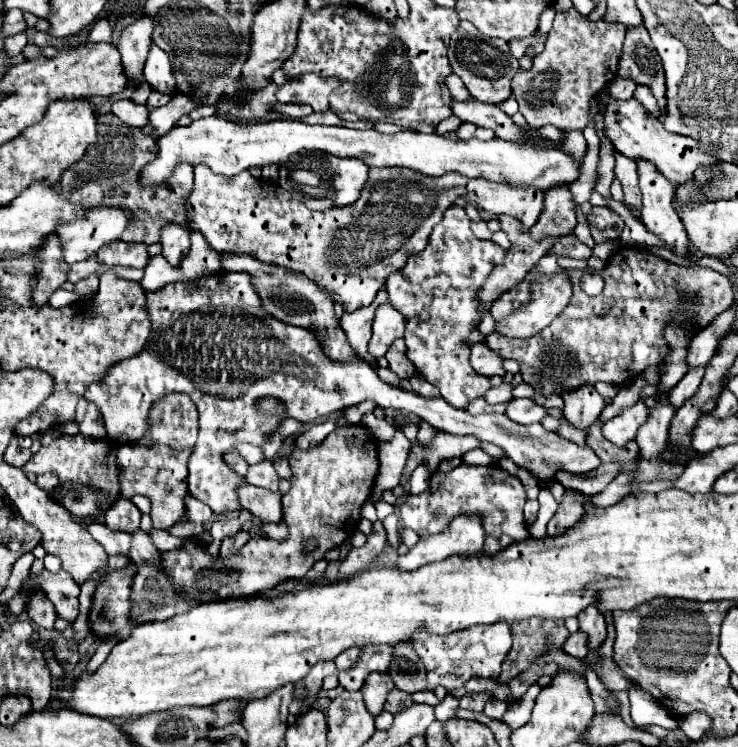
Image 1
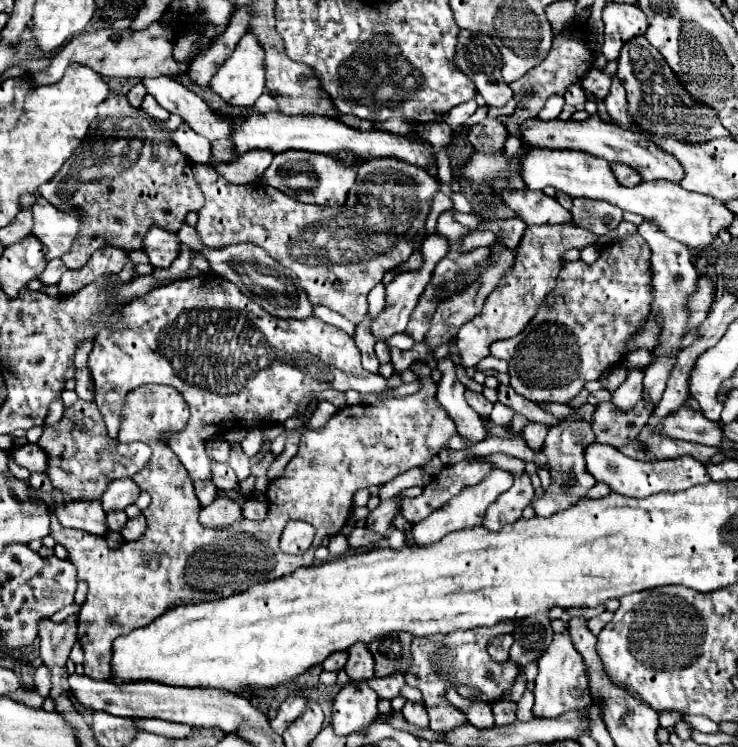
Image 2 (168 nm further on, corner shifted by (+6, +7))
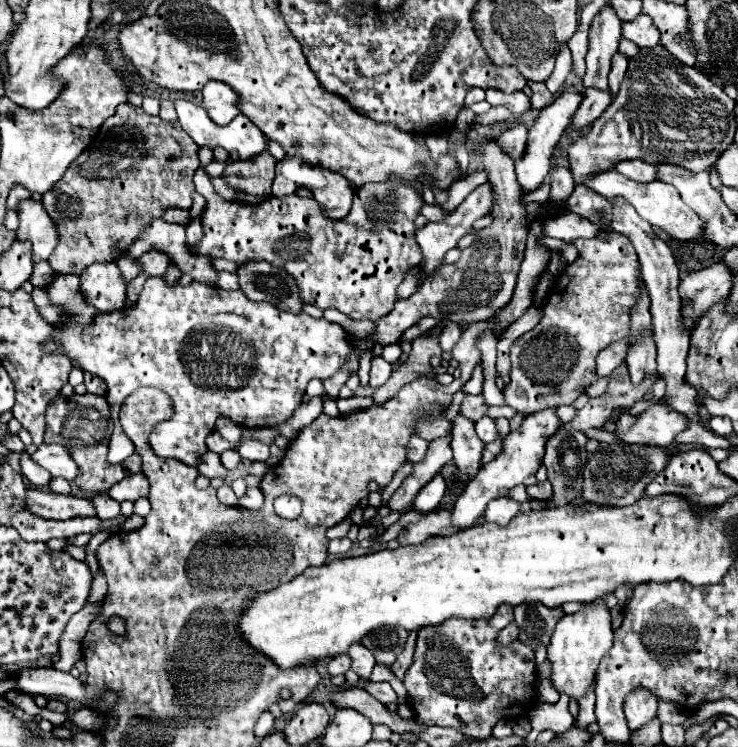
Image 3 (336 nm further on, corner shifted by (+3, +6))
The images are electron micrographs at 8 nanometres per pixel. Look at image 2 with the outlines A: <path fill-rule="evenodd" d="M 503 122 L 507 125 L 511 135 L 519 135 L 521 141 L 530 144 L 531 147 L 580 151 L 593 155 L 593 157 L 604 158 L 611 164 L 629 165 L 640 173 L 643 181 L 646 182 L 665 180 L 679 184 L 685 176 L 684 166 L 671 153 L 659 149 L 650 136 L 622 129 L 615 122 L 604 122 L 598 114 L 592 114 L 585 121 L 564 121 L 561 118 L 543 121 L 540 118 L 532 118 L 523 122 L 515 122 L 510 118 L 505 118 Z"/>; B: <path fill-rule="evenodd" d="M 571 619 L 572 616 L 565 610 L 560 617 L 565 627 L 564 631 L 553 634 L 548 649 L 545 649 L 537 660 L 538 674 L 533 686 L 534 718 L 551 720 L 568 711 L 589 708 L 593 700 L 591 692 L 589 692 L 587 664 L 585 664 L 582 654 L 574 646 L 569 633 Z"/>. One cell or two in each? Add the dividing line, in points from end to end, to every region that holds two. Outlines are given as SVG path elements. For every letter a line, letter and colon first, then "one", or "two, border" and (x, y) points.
A: one
B: one

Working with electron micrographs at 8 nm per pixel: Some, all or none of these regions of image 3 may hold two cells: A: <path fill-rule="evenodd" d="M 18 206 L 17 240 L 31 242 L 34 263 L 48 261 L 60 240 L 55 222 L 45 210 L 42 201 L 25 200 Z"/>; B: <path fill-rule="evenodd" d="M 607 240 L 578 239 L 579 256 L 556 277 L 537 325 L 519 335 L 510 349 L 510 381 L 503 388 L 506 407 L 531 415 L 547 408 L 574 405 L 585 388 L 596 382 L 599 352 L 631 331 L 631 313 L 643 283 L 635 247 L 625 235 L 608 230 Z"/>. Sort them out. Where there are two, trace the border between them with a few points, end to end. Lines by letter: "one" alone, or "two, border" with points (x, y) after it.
A: one
B: one

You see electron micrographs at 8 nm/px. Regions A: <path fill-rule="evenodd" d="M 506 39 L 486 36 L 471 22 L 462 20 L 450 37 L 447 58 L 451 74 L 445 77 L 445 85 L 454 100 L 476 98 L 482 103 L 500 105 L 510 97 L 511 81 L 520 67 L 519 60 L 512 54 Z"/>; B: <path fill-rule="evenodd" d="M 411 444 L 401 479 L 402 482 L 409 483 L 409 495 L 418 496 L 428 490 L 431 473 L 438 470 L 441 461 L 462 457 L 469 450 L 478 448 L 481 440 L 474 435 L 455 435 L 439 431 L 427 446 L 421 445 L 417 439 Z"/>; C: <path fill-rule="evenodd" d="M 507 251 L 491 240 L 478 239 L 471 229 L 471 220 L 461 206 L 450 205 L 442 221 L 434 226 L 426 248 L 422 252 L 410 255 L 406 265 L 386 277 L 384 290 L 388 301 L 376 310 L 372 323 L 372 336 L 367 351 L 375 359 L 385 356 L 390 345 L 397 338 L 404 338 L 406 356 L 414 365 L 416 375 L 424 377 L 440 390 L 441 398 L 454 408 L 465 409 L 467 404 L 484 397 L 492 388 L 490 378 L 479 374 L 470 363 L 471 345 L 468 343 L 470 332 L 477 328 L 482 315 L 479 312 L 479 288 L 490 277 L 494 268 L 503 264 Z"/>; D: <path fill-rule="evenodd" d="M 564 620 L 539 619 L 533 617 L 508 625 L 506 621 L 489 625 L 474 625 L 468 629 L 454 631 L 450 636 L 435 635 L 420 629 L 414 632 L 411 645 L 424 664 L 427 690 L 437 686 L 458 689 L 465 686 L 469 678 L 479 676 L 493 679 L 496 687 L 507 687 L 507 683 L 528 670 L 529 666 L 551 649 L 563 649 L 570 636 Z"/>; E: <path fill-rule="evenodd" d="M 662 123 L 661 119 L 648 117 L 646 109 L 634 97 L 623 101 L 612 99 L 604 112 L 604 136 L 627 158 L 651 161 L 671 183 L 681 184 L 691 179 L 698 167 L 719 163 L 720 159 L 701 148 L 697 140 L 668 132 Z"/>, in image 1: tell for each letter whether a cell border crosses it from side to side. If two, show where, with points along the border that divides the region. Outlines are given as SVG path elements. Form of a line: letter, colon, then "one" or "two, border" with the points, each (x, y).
A: two, border (451, 72), (453, 71), (461, 79), (463, 85), (472, 96)
B: two, border (430, 473), (423, 460), (411, 472), (407, 481)
C: two, border (388, 300), (404, 317), (403, 336)
D: two, border (511, 625), (512, 643), (501, 662), (499, 673), (493, 679)
E: one

